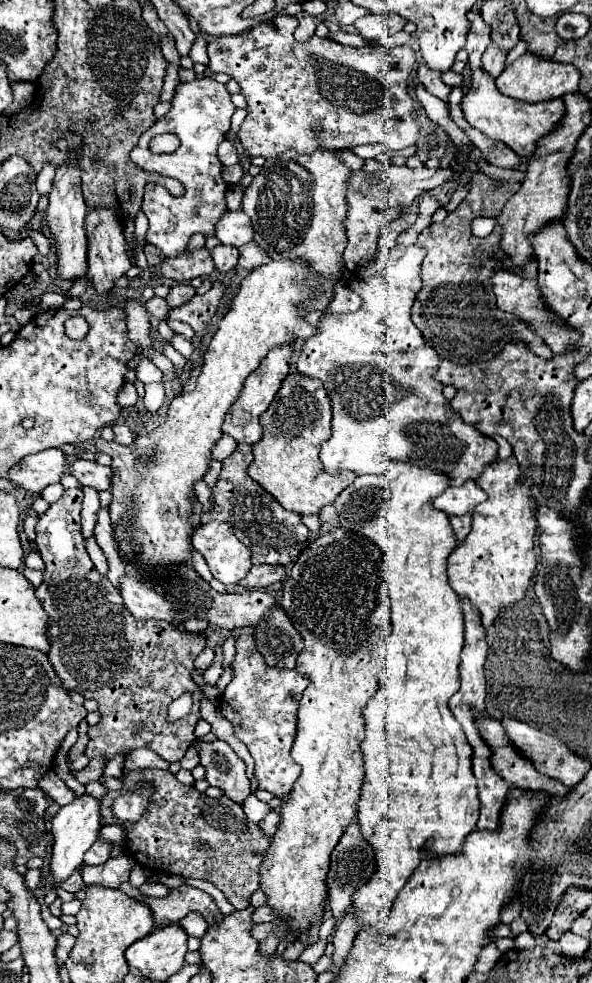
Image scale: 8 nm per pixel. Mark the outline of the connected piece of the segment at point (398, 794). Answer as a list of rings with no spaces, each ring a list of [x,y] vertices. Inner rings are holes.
[[[394,461],[392,467],[386,469],[386,473],[382,475],[360,475],[354,479],[354,483],[350,487],[346,487],[336,501],[332,503],[336,513],[338,513],[338,521],[344,529],[352,531],[352,533],[360,533],[366,539],[370,539],[376,547],[380,547],[380,551],[384,553],[384,565],[388,571],[388,585],[390,585],[390,615],[392,615],[392,635],[386,639],[386,643],[380,645],[378,649],[378,691],[374,693],[374,697],[368,701],[366,709],[364,709],[364,719],[366,719],[366,739],[362,741],[362,751],[364,751],[364,769],[366,769],[366,777],[364,777],[364,785],[362,785],[362,795],[358,801],[358,825],[362,829],[362,835],[372,843],[374,853],[376,853],[376,863],[378,869],[374,873],[374,877],[362,885],[362,889],[358,889],[358,893],[354,893],[354,909],[358,913],[358,923],[360,929],[368,927],[372,923],[376,923],[376,915],[380,909],[384,907],[392,907],[400,889],[406,885],[406,881],[410,879],[412,871],[418,867],[422,857],[428,857],[432,853],[436,855],[454,855],[460,851],[462,841],[466,839],[468,833],[472,833],[476,829],[478,823],[478,809],[480,809],[480,801],[478,801],[478,791],[476,791],[476,777],[472,771],[472,749],[466,741],[466,735],[462,733],[462,727],[458,725],[458,721],[454,719],[454,715],[448,709],[448,699],[458,691],[458,663],[460,663],[460,651],[464,645],[464,619],[462,619],[462,609],[460,609],[460,599],[458,595],[454,595],[454,591],[450,591],[450,585],[446,585],[446,559],[448,555],[458,547],[458,539],[454,535],[454,529],[450,525],[450,517],[444,511],[434,509],[432,501],[446,489],[450,487],[450,477],[440,473],[438,469],[432,467],[418,467],[410,461]],[[428,839],[434,839],[432,845],[428,845]]]

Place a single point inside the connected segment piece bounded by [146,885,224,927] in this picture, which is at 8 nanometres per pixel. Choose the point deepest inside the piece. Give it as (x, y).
(182, 900)

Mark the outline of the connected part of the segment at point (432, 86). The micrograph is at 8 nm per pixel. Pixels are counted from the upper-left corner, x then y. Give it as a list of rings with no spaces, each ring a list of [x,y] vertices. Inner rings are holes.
[[[420,63],[420,65],[418,65],[418,79],[420,79],[420,83],[424,85],[424,89],[426,89],[428,93],[432,93],[434,97],[438,97],[438,99],[448,99],[448,97],[450,97],[452,87],[448,87],[448,85],[442,81],[440,73],[434,73],[432,69],[428,69],[426,63]]]

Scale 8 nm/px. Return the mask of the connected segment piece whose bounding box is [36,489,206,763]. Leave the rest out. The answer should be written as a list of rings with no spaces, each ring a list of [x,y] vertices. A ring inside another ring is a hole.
[[[66,489],[64,495],[56,503],[52,503],[46,513],[40,515],[36,525],[36,545],[46,565],[44,581],[36,589],[36,597],[40,599],[44,611],[48,613],[48,629],[46,629],[46,637],[50,643],[48,659],[54,665],[58,677],[62,679],[64,689],[78,691],[86,699],[94,699],[98,703],[100,723],[88,729],[88,737],[90,737],[86,745],[88,757],[104,755],[106,759],[112,759],[116,753],[124,749],[146,747],[156,751],[168,763],[182,761],[184,753],[188,751],[188,745],[194,741],[194,725],[200,719],[202,693],[200,687],[192,681],[190,671],[194,669],[196,655],[204,651],[206,639],[202,635],[178,631],[166,621],[134,621],[134,617],[126,613],[118,589],[114,589],[108,577],[100,575],[94,569],[86,553],[84,539],[80,533],[82,497],[84,497],[82,489]],[[184,693],[192,695],[192,711],[186,717],[168,723],[168,705]],[[138,723],[144,723],[140,731],[136,731]]]

